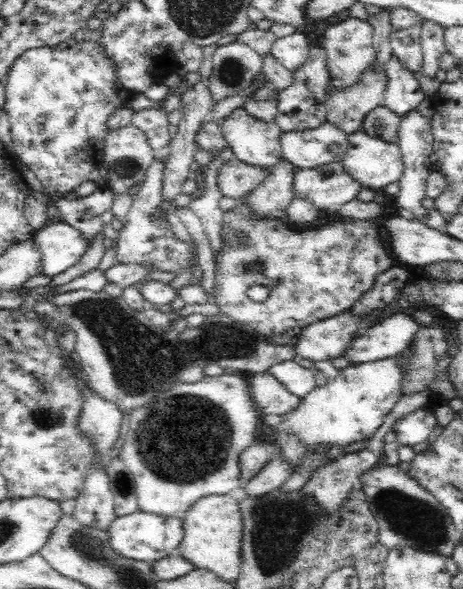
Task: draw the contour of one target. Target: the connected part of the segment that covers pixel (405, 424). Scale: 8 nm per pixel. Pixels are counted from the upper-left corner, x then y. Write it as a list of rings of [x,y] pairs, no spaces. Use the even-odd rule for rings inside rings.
[[[433,396],[431,403],[421,410],[408,414],[397,421],[393,431],[396,432],[397,441],[402,447],[414,447],[418,443],[427,441],[428,435],[434,431],[436,418],[432,412],[432,402],[440,399]]]

